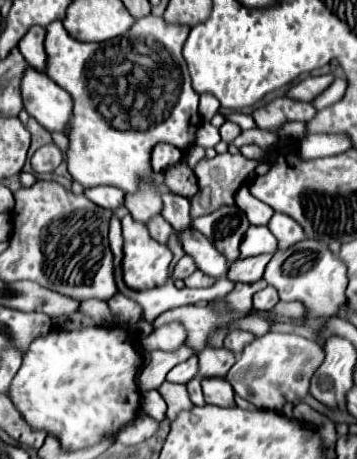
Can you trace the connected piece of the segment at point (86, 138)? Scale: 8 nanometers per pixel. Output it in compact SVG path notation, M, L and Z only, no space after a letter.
M141 17L133 27L115 39L105 43L81 43L65 31L63 23L51 23L45 35L45 53L47 65L45 75L65 89L73 99L73 111L69 119L69 149L67 149L67 167L75 181L83 187L95 185L113 185L125 193L137 189L141 177L149 177L153 171L149 167L149 151L157 143L169 143L177 149L189 149L195 143L189 133L189 121L193 117L193 135L201 123L197 105L199 95L191 87L191 77L187 63L183 59L183 45L189 37L187 25L165 25L161 17Z

